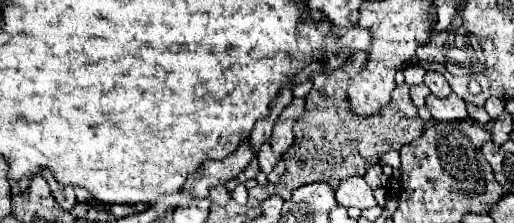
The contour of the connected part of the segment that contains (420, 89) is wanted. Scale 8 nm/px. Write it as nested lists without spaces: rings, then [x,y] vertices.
[[[414,85],[414,87],[410,87],[410,97],[412,97],[416,107],[424,107],[428,93],[430,93],[430,89],[426,85]]]

